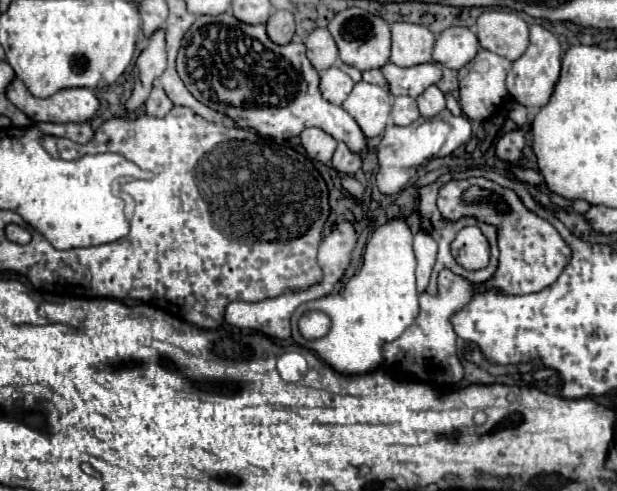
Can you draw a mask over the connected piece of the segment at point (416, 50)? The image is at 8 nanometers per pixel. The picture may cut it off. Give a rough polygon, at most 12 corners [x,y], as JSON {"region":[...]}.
{"region":[[392,25],[390,61],[432,61],[434,33],[424,25]]}

